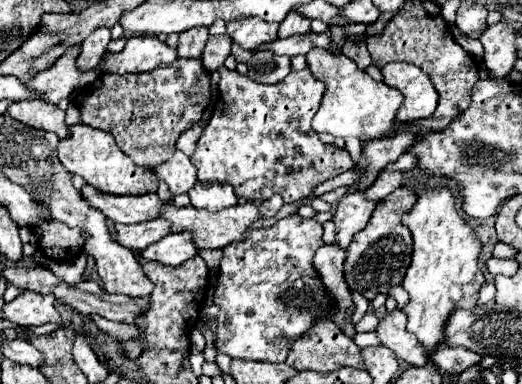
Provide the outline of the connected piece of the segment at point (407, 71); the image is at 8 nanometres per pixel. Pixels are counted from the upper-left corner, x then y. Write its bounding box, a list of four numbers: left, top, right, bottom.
[383,62,437,122]

